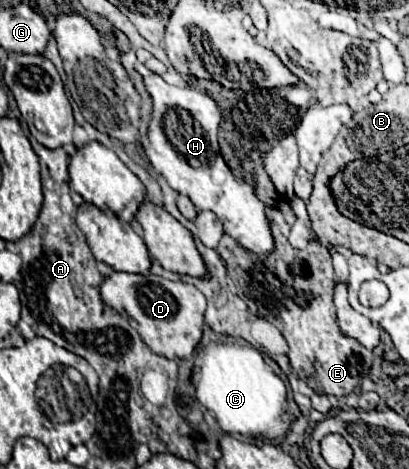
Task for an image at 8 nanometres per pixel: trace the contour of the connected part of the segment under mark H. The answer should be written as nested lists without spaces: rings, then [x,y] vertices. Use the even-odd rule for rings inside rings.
[[[160,75],[144,77],[144,83],[152,97],[152,115],[146,143],[138,145],[140,159],[162,175],[174,191],[188,195],[198,209],[212,211],[224,223],[224,231],[242,247],[256,253],[270,253],[274,249],[274,241],[264,205],[258,201],[250,185],[236,181],[218,151],[216,133],[222,117],[212,97],[190,87],[180,89],[168,85]]]

